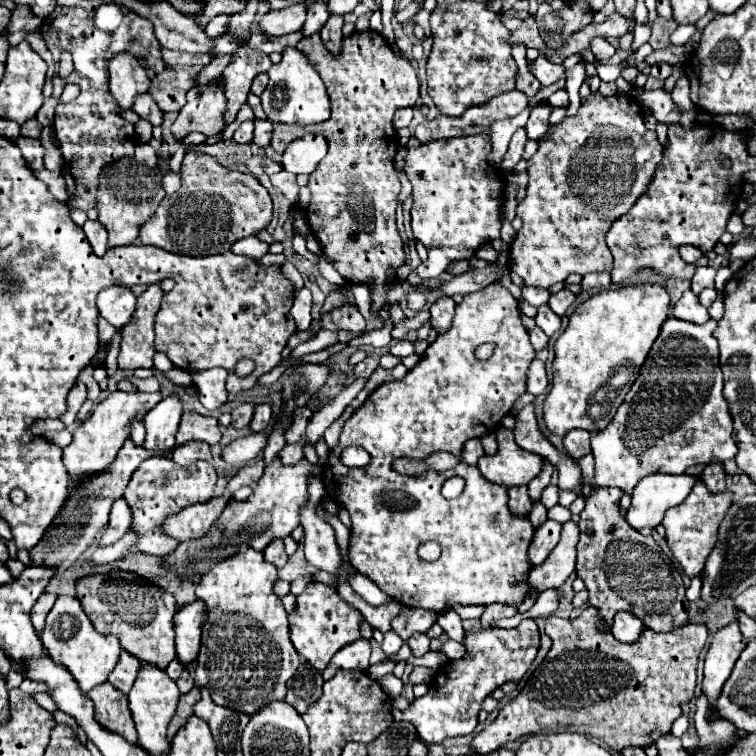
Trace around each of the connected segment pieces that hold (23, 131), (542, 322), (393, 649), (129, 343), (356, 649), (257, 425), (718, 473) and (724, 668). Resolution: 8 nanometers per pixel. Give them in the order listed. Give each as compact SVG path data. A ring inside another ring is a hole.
M30 119L28 125L22 125L22 127L20 127L20 135L22 135L22 137L40 139L40 131L42 131L42 125L40 125L36 119Z
M542 305L540 309L538 309L538 315L536 315L536 325L546 333L546 335L554 335L558 329L560 329L560 323L562 323L562 319L552 311L552 309L548 309L546 305Z
M388 631L388 633L384 635L384 641L382 641L382 651L384 651L386 655L394 655L394 653L398 653L400 647L402 647L402 639L400 639L394 631Z
M150 285L136 301L132 321L122 329L122 343L118 353L120 369L152 369L154 357L154 315L160 309L164 293L160 285Z
M360 639L358 643L350 645L350 647L342 647L331 659L326 667L326 671L322 673L323 679L330 679L332 675L336 675L336 671L344 669L344 671L366 671L368 669L368 661L370 661L370 641Z
M268 403L256 405L254 417L250 421L250 429L252 431L262 431L262 429L266 429L270 425L270 421L272 421L272 409L270 409L270 405Z
M708 463L700 479L708 487L708 491L712 491L712 493L720 493L726 489L726 481L724 481L726 473L724 473L722 463Z
M738 619L728 623L726 627L718 629L714 633L712 645L708 649L704 659L704 678L702 681L702 691L706 693L706 683L708 683L708 701L714 703L722 691L722 685L732 673L732 667L736 659L740 657L742 649L746 647L746 639L740 635Z

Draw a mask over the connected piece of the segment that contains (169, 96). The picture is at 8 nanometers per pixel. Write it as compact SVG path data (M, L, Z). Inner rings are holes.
M162 49L162 59L166 69L152 79L148 93L164 113L180 111L186 103L186 93L196 85L198 73L210 59L168 49Z

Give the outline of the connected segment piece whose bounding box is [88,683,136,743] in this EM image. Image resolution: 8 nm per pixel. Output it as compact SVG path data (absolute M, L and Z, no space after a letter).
M102 683L100 687L94 687L88 697L94 703L94 719L106 731L122 735L124 739L128 739L128 743L136 743L132 713L128 709L128 699L122 691L118 691L110 683Z

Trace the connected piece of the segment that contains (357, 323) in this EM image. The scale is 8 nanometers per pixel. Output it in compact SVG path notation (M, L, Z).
M352 309L352 311L334 311L332 321L336 323L338 329L348 331L352 335L362 335L364 329L366 329L366 321L356 309Z

